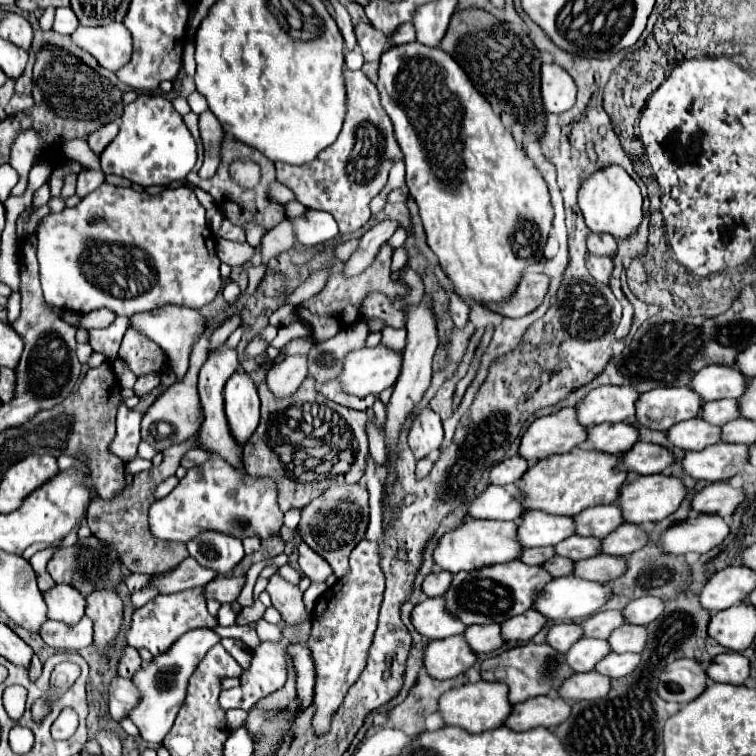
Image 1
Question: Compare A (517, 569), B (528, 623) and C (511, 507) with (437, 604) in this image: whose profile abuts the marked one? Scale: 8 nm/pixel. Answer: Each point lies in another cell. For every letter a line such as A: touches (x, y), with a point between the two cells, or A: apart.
A: touches (452, 614)
B: apart
C: apart

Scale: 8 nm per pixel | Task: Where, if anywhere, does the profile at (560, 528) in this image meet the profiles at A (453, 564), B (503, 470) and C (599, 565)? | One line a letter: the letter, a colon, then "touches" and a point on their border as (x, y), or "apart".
A: touches (515, 538)
B: apart
C: apart

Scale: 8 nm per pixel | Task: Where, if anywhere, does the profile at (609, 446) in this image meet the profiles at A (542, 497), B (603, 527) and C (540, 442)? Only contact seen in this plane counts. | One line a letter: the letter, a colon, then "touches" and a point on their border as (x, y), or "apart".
A: touches (599, 451)
B: apart
C: touches (585, 437)

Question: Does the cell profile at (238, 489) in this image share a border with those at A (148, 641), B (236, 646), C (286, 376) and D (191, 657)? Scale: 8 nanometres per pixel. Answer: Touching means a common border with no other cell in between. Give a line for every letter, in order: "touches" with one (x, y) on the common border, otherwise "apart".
A: apart
B: apart
C: apart
D: apart

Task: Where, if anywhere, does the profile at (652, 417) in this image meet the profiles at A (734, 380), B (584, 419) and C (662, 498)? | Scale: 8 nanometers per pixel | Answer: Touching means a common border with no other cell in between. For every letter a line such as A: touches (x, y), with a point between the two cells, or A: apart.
A: touches (696, 393)
B: touches (635, 404)
C: apart

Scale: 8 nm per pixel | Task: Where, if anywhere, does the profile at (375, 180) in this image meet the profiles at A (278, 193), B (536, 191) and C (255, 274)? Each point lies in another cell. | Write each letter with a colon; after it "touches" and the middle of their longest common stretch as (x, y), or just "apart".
A: touches (286, 187)
B: touches (389, 118)
C: apart

